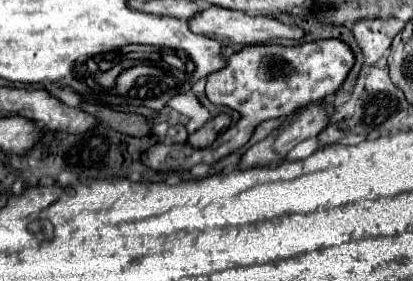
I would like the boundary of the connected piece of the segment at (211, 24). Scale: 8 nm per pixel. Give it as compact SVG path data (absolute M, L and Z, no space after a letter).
M223 7L205 9L201 15L197 15L197 19L189 21L189 27L193 33L201 33L201 35L217 39L221 43L233 43L233 45L261 45L261 43L269 43L273 39L301 39L301 37L305 37L305 31L297 25L285 25L275 17L231 11L231 9L223 9Z

